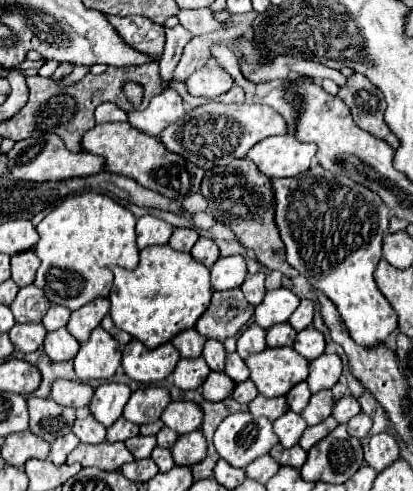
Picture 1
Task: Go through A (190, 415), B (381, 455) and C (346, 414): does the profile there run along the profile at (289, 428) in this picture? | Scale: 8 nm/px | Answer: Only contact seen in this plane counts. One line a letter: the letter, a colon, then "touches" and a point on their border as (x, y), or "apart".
A: apart
B: apart
C: apart

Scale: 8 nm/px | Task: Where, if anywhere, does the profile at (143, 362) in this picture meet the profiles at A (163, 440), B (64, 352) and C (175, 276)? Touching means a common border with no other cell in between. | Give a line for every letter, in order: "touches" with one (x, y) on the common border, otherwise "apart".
A: apart
B: apart
C: touches (149, 347)

